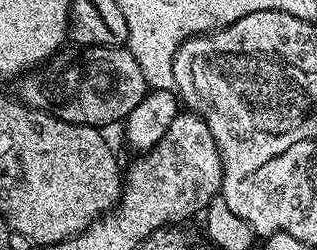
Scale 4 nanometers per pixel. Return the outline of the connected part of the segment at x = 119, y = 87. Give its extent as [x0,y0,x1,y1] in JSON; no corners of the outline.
[17,45,148,127]

